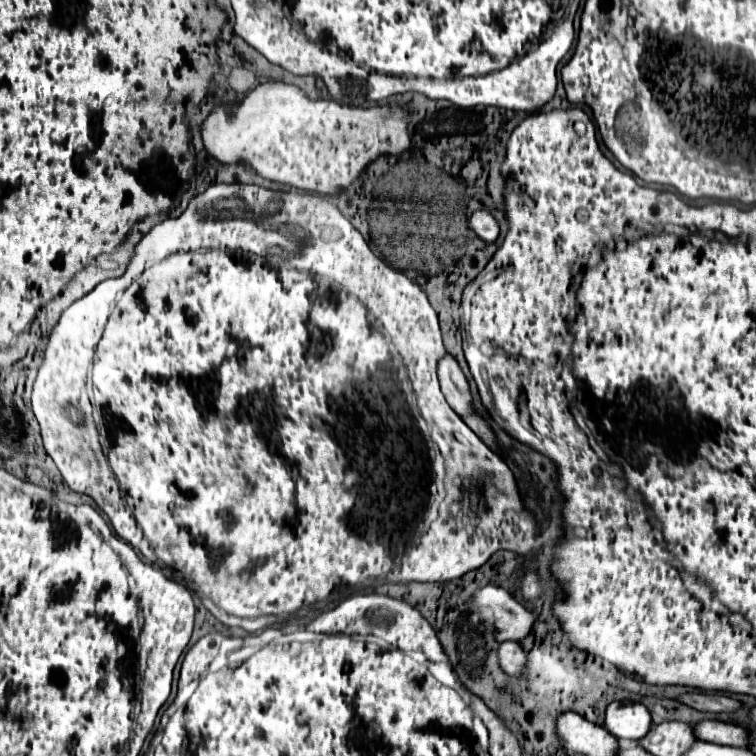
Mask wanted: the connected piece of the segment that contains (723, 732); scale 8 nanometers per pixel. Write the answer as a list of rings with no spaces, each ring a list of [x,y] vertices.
[[[718,720],[696,722],[696,724],[692,724],[692,732],[698,740],[726,744],[726,746],[740,746],[740,748],[746,748],[748,738],[750,738],[750,734],[744,728],[734,726],[734,724],[724,724]]]

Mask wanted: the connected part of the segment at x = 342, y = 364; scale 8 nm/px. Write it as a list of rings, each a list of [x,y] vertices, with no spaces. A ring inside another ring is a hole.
[[[214,184],[206,192],[192,198],[188,208],[176,220],[168,218],[160,222],[142,238],[142,242],[136,246],[136,256],[132,258],[122,278],[100,282],[90,294],[82,296],[64,310],[60,322],[50,336],[44,362],[34,382],[32,410],[40,424],[44,448],[58,466],[64,482],[74,492],[88,494],[108,516],[114,532],[132,548],[136,546],[148,560],[152,548],[152,554],[156,556],[154,560],[164,562],[154,566],[172,570],[174,578],[180,578],[186,588],[196,592],[202,604],[224,626],[238,626],[254,634],[272,624],[282,624],[290,620],[300,608],[320,602],[330,594],[334,594],[334,602],[340,602],[356,592],[380,586],[388,582],[390,570],[392,582],[446,582],[480,568],[496,550],[512,550],[524,556],[530,552],[534,538],[534,518],[522,506],[522,498],[518,494],[516,480],[510,468],[504,466],[502,458],[496,456],[466,426],[466,422],[450,408],[450,404],[440,392],[436,362],[438,356],[444,354],[446,348],[442,344],[438,316],[422,288],[404,272],[392,268],[377,257],[362,238],[362,234],[350,224],[348,218],[344,218],[344,214],[336,208],[336,204],[328,200],[328,196],[310,192],[268,190],[252,184]],[[202,248],[206,248],[206,252],[186,252],[186,256],[196,256],[194,260],[180,260],[180,250]],[[382,326],[390,334],[396,352],[402,356],[410,380],[402,370],[394,368],[394,360],[390,356],[388,340],[382,332]],[[434,443],[445,460],[446,497],[440,504],[438,520],[432,522],[428,532],[422,532],[428,498],[420,498],[420,494],[436,492]]]

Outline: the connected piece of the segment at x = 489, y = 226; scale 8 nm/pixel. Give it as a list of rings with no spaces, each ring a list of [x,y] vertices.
[[[484,210],[472,214],[472,218],[470,218],[470,228],[472,228],[474,234],[476,234],[480,240],[484,240],[484,242],[494,242],[494,240],[498,238],[498,232],[500,232],[494,216],[488,214],[488,212],[484,212]]]

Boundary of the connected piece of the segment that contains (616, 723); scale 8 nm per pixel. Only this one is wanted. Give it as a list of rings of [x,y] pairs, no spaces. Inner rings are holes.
[[[612,702],[606,708],[604,728],[618,740],[640,740],[652,726],[650,712],[640,702]]]

